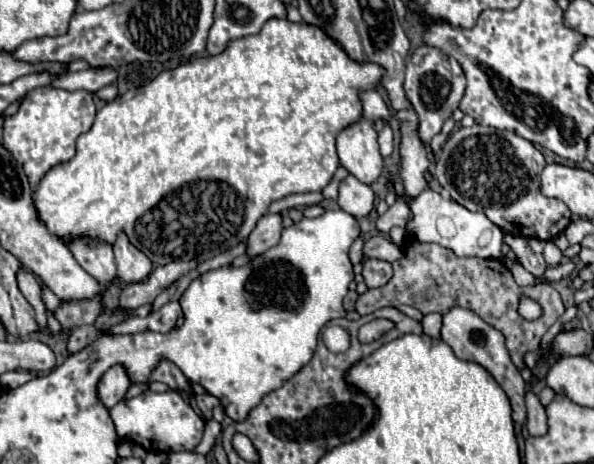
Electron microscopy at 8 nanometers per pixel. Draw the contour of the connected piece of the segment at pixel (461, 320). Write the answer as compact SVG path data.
M451 308L447 314L443 314L443 324L441 324L441 340L447 342L451 346L451 350L455 352L457 358L461 360L471 360L481 364L485 370L489 370L489 374L497 380L497 384L505 390L505 394L511 400L511 408L513 408L513 420L515 422L523 422L525 420L525 380L521 378L519 370L515 368L515 364L511 362L511 356L507 354L507 346L505 346L505 338L503 334L499 334L499 330L495 330L493 326L487 326L487 322L483 322L473 310L467 308Z

